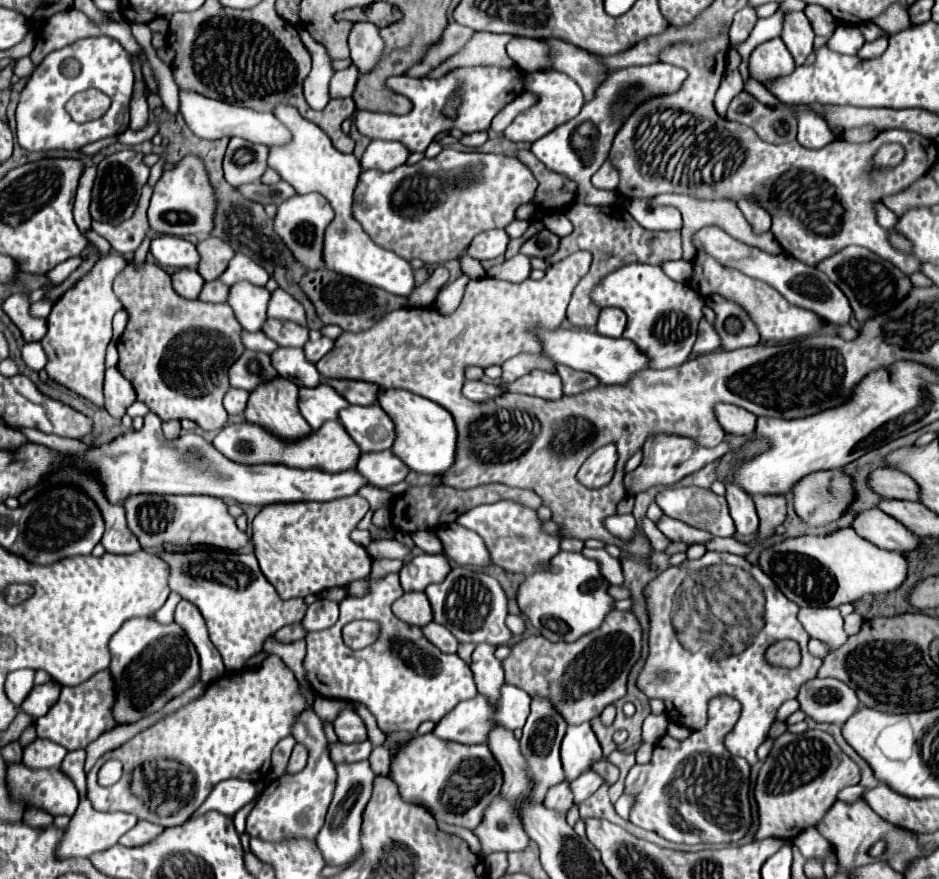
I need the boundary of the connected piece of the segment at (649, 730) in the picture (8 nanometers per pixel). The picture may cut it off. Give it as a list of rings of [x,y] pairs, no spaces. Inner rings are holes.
[[[648,715],[644,725],[642,725],[642,741],[654,745],[658,743],[658,739],[662,739],[666,735],[666,727],[668,727],[668,715]]]

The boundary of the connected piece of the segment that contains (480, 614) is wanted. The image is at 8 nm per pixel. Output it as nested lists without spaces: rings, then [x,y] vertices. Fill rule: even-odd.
[[[456,567],[442,583],[428,585],[428,601],[432,603],[434,621],[442,623],[460,643],[494,643],[504,645],[512,641],[512,631],[506,627],[508,599],[500,583],[488,573],[474,567]]]

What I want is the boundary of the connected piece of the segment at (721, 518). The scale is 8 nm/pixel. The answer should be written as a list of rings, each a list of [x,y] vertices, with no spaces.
[[[674,487],[658,493],[658,507],[664,515],[684,521],[692,527],[706,529],[716,537],[732,537],[734,525],[728,515],[726,499],[710,489]]]

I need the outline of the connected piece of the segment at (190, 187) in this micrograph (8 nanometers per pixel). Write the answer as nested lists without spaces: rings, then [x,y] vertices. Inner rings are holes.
[[[188,155],[174,169],[166,171],[162,179],[156,183],[148,207],[150,229],[156,233],[166,233],[176,237],[184,237],[184,235],[206,237],[212,227],[212,215],[214,215],[214,191],[210,191],[206,169],[202,167],[202,159]]]

